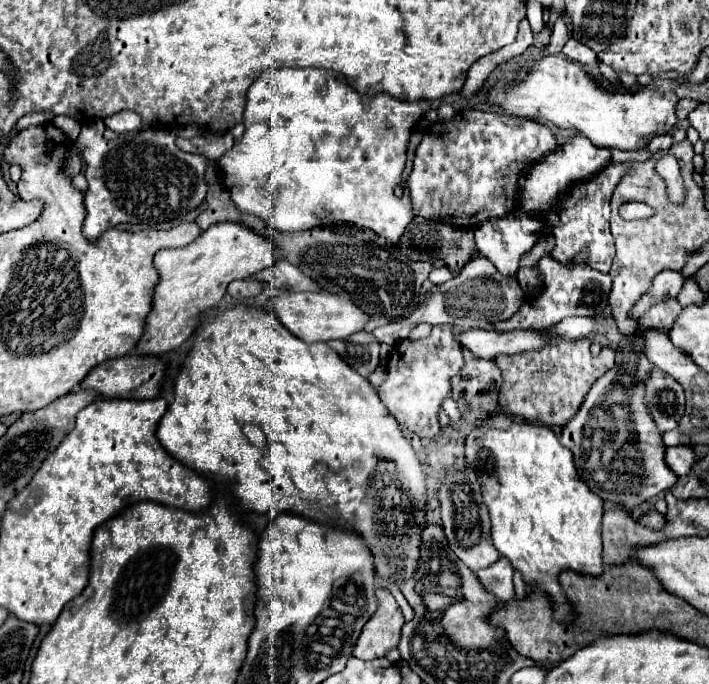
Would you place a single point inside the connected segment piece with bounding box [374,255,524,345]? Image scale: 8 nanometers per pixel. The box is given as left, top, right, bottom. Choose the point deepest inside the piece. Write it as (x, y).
(486, 296)

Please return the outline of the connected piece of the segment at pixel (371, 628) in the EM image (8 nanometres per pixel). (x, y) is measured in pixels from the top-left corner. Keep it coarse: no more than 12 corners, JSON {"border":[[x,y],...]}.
{"border":[[388,589],[352,653],[364,661],[398,647],[406,623]]}

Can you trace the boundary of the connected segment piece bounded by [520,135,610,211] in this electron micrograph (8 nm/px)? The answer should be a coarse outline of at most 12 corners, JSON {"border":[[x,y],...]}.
{"border":[[584,135],[520,179],[520,207],[548,211],[568,187],[610,163]]}

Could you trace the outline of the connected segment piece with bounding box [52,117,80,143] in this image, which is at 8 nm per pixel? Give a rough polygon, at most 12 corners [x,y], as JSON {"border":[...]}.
{"border":[[54,117],[52,125],[60,127],[76,143],[80,123],[72,117]]}

